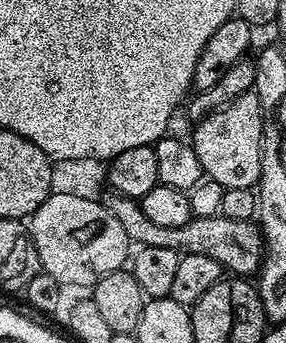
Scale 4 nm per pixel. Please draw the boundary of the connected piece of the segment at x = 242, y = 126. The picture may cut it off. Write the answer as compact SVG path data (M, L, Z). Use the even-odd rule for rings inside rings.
M254 92L238 96L233 102L206 115L195 123L196 131L190 135L194 152L202 164L205 175L220 185L220 188L253 189L259 183L262 168L262 140L266 125L265 111L260 98Z

